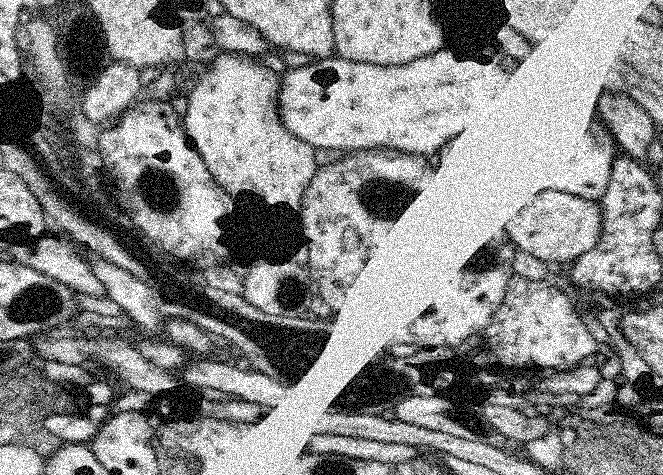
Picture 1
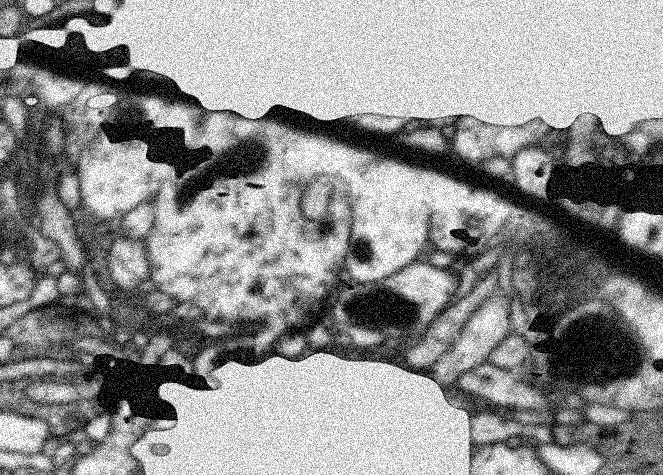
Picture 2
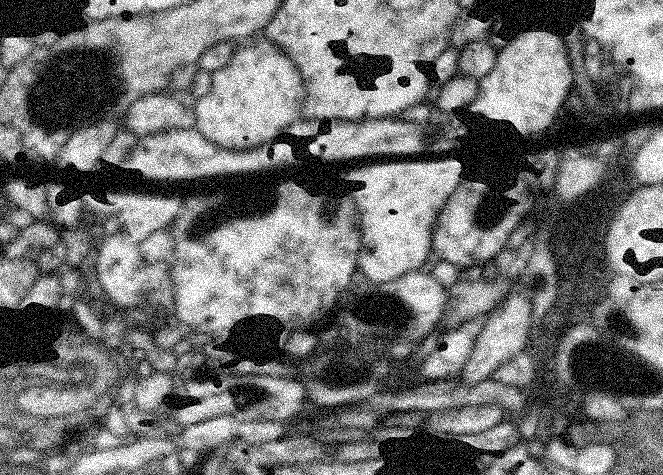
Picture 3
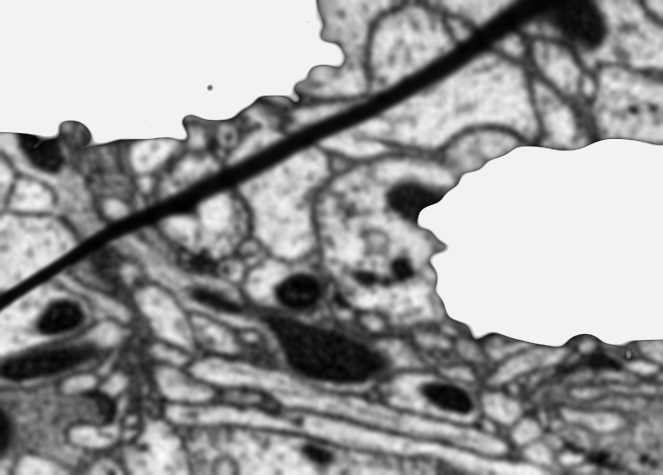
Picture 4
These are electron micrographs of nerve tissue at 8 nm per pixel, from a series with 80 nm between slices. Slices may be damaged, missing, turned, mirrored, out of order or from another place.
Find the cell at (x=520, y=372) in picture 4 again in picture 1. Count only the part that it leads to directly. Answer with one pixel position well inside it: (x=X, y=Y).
(x=582, y=381)

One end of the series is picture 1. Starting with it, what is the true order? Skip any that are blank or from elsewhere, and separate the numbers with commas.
1, 4, 3, 2

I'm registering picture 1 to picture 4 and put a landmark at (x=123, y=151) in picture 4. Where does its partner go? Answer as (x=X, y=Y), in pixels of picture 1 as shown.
(x=77, y=107)

